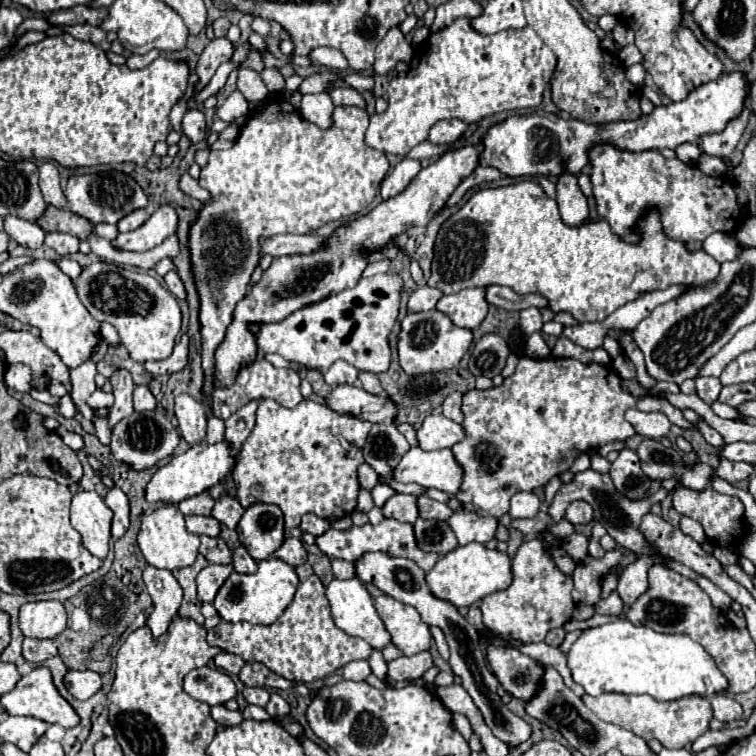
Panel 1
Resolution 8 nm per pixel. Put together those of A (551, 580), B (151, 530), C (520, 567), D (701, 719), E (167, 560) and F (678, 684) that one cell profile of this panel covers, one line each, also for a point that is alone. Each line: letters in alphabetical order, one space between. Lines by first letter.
A C
B E
D
F

